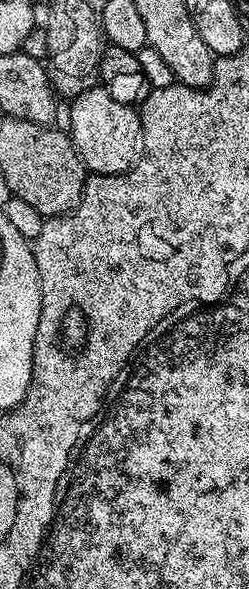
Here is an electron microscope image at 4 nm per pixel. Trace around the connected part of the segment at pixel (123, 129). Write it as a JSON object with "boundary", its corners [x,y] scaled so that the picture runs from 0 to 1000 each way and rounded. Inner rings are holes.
{"boundary":[[[406,146],[357,149],[337,160],[293,165],[281,177],[281,217],[273,229],[297,241],[297,251],[321,261],[321,268],[345,278],[349,294],[382,299],[486,299],[490,294],[522,290],[530,270],[522,261],[558,253],[570,239],[570,200],[558,185],[534,177],[466,173],[450,160]]]}

